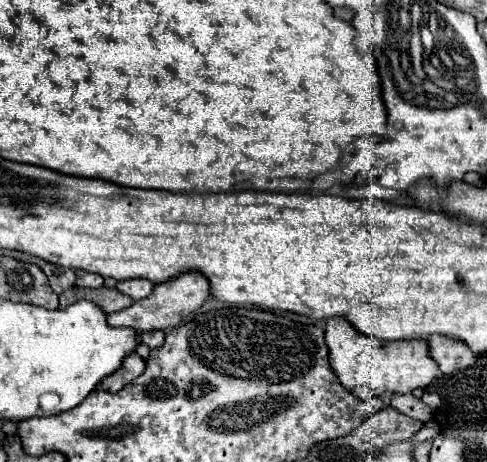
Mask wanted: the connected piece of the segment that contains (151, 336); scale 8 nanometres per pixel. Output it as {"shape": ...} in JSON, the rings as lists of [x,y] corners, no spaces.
{"shape":[[[161,330],[146,332],[145,334],[141,335],[141,341],[147,344],[150,347],[150,349],[162,346],[164,339],[165,333]]]}

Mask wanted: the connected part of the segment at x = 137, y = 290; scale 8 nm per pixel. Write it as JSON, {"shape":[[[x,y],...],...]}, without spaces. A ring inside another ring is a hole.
{"shape":[[[123,280],[123,282],[117,282],[115,288],[121,294],[131,296],[131,300],[141,300],[141,298],[151,294],[153,284],[147,284],[147,280]]]}

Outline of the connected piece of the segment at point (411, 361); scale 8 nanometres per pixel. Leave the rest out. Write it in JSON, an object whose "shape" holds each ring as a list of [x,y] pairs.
{"shape":[[[329,318],[325,326],[325,344],[329,348],[329,364],[339,382],[353,392],[359,400],[375,400],[385,392],[407,394],[417,388],[429,386],[437,368],[427,356],[425,340],[397,340],[383,342],[357,332],[345,318]]]}

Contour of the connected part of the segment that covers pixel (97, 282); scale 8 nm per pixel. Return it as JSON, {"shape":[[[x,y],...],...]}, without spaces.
{"shape":[[[77,272],[77,286],[83,288],[101,288],[103,286],[103,276],[93,274],[93,272]]]}

